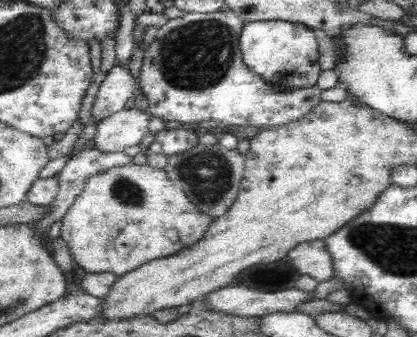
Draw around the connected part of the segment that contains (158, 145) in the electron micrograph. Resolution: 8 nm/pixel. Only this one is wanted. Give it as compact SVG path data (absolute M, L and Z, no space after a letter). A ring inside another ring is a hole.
M163 128L159 134L155 134L155 142L151 146L151 154L163 154L165 158L169 156L175 156L175 154L181 154L181 152L187 152L191 150L193 146L197 146L197 138L195 138L195 132L193 130L181 130L181 128Z

